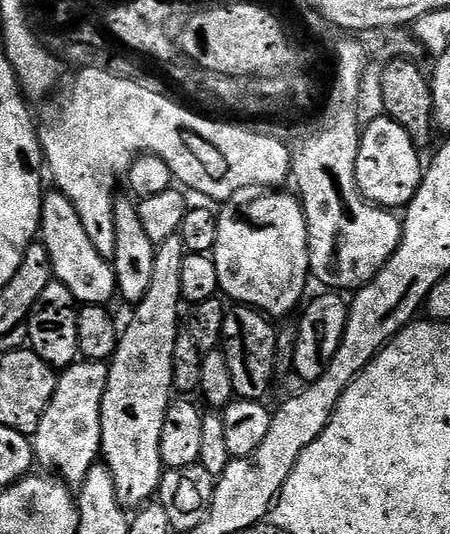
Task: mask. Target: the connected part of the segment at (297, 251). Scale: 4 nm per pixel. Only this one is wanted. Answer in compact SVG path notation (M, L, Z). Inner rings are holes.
M268 190L256 194L253 200L240 204L237 208L224 206L219 209L218 242L214 246L211 258L216 263L220 292L237 305L245 308L257 308L269 318L288 316L301 307L305 299L307 284L310 279L308 270L308 227L304 217L304 205L295 195L287 196L284 190Z

